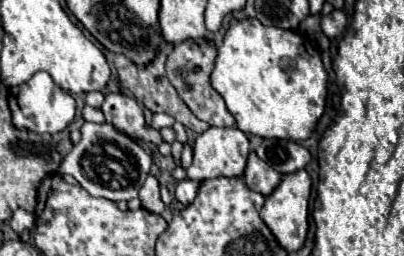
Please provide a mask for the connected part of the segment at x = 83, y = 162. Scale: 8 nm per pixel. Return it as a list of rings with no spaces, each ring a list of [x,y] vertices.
[[[84,123],[80,131],[80,143],[74,145],[62,159],[58,173],[72,175],[94,197],[106,197],[110,201],[128,201],[138,197],[138,191],[152,165],[152,157],[142,149],[142,145],[108,123]]]

